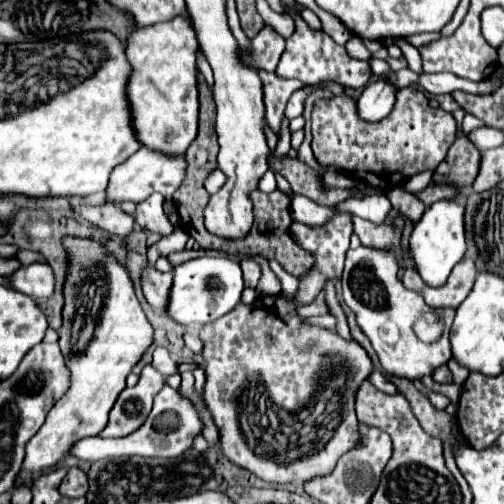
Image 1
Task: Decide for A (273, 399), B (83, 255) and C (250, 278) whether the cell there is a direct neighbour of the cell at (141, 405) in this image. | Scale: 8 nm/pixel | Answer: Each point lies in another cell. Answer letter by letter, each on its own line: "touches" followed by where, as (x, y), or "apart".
A: apart
B: touches (110, 410)
C: apart

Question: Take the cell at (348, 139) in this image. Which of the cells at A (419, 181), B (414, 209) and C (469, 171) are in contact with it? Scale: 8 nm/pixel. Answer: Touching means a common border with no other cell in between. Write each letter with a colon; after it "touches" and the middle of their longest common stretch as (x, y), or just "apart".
A: touches (417, 173)
B: touches (395, 186)
C: touches (446, 154)

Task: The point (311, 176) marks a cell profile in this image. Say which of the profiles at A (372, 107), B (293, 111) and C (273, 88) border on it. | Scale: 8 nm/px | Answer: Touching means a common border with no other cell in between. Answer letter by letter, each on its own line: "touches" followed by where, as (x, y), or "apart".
A: apart
B: apart
C: touches (271, 130)

